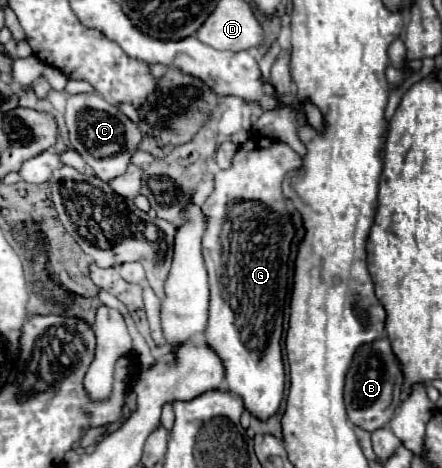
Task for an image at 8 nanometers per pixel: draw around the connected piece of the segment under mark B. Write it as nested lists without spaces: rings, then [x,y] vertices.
[[[387,338],[361,346],[353,358],[353,364],[345,380],[345,406],[347,406],[349,420],[367,432],[375,432],[377,428],[383,428],[393,414],[389,412],[389,408],[393,402],[393,386],[397,378],[401,378],[401,368]]]

